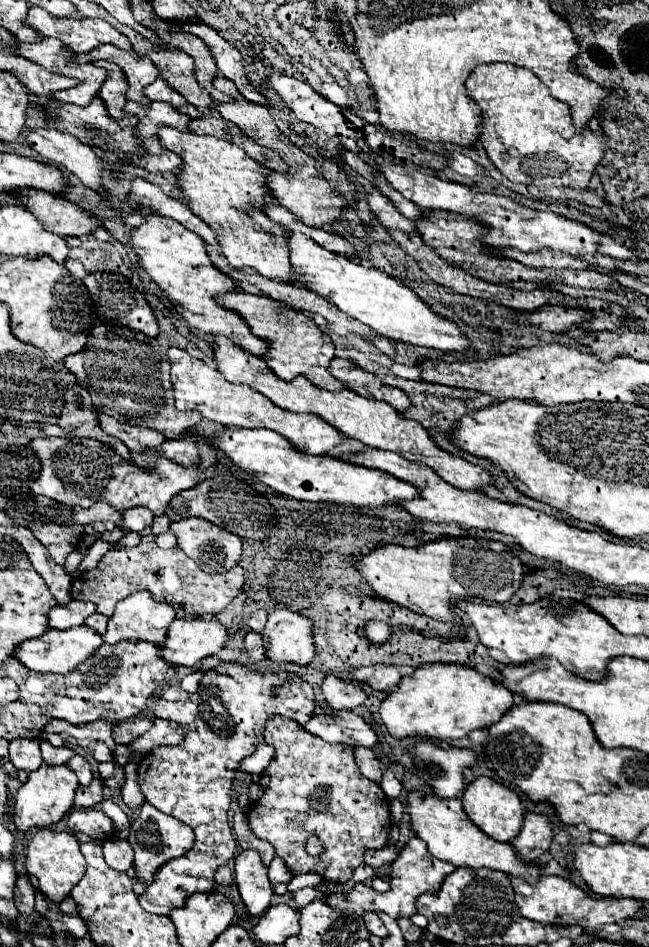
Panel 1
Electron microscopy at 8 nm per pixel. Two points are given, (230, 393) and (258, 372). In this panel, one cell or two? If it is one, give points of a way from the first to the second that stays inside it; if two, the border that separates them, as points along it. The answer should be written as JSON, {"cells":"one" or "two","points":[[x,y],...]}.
{"cells":"two","points":[[213,363],[228,382],[250,386],[250,388],[264,394],[276,406],[280,406],[284,410],[314,413],[324,418]]}

